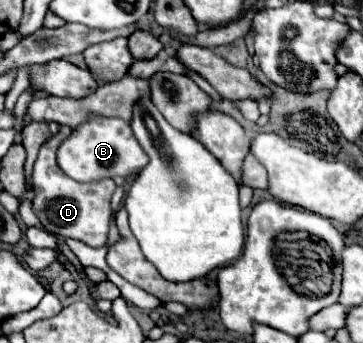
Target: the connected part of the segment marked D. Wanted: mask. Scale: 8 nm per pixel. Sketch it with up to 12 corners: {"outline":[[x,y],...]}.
{"outline":[[62,126],[28,184],[42,226],[106,244],[114,180],[82,184],[56,164]]}

